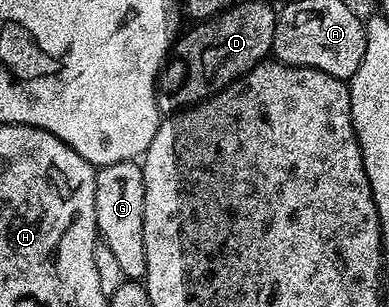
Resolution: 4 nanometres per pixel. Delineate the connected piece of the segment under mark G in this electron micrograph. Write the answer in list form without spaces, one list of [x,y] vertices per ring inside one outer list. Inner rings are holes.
[[[121,161],[117,165],[105,165],[95,173],[95,212],[97,213],[97,235],[105,245],[109,245],[114,259],[121,265],[121,273],[128,280],[139,281],[147,274],[145,265],[145,181],[143,168],[135,161]]]

